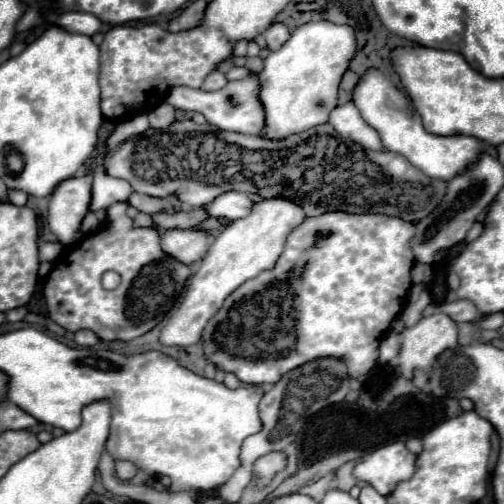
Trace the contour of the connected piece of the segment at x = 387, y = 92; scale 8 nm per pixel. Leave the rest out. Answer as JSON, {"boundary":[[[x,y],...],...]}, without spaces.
{"boundary":[[[369,68],[361,76],[357,86],[353,88],[351,102],[357,106],[363,120],[379,132],[385,150],[405,156],[415,168],[423,170],[423,174],[427,174],[429,178],[451,180],[455,174],[463,172],[469,162],[475,162],[485,148],[491,154],[495,154],[493,146],[487,146],[485,142],[465,136],[465,134],[455,134],[455,138],[427,134],[427,130],[423,130],[423,124],[419,122],[419,114],[415,114],[415,110],[411,110],[411,102],[407,102],[407,94],[403,94],[403,90],[399,90],[377,68]]]}

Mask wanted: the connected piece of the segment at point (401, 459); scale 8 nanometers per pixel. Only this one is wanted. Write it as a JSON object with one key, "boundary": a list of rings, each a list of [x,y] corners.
{"boundary":[[[393,442],[393,446],[383,446],[367,454],[353,468],[353,478],[387,496],[399,482],[407,482],[407,478],[415,474],[415,462],[417,456],[411,454],[403,442]]]}

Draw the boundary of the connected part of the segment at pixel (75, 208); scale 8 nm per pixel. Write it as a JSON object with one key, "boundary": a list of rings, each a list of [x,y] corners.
{"boundary":[[[79,176],[63,180],[49,200],[49,228],[63,246],[73,244],[73,238],[87,214],[91,200],[93,176]]]}

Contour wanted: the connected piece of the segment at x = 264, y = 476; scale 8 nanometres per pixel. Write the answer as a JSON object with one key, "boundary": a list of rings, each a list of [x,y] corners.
{"boundary":[[[271,452],[263,458],[259,458],[255,462],[255,476],[257,476],[257,482],[263,486],[271,480],[271,476],[281,470],[285,466],[285,456],[281,452]]]}

